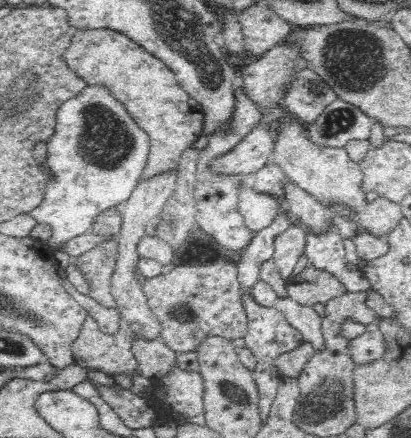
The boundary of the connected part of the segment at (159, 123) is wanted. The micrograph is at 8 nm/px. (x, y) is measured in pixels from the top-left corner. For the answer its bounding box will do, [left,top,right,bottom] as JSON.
[64,28,203,179]

